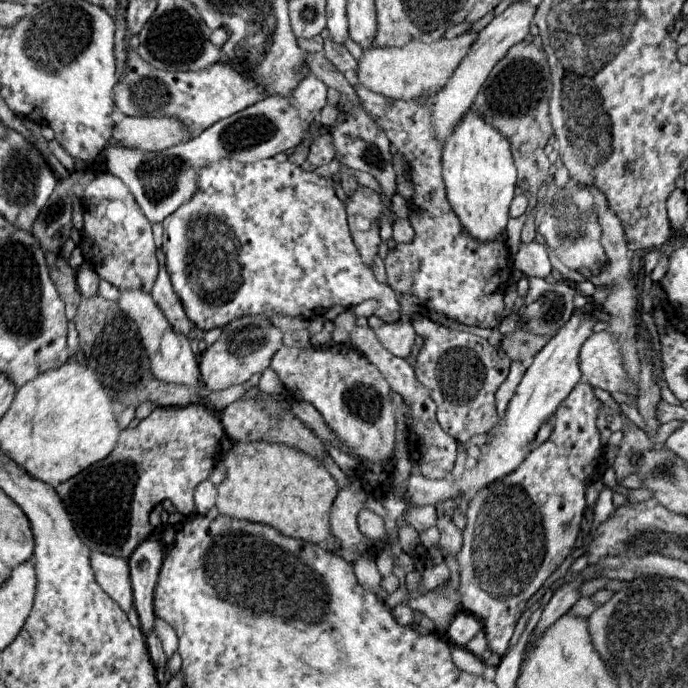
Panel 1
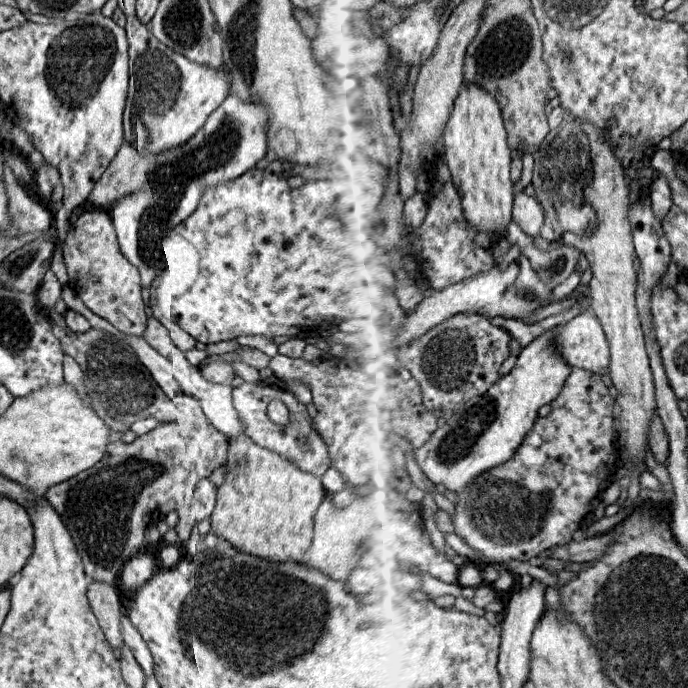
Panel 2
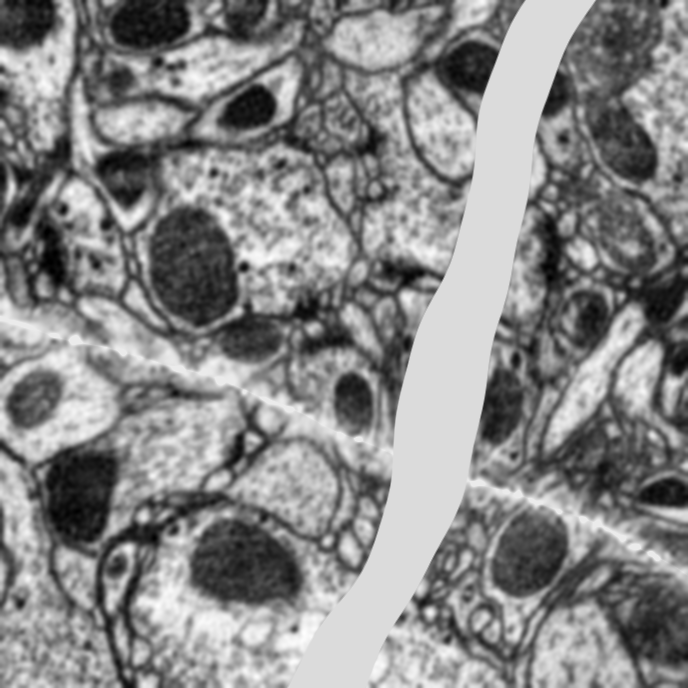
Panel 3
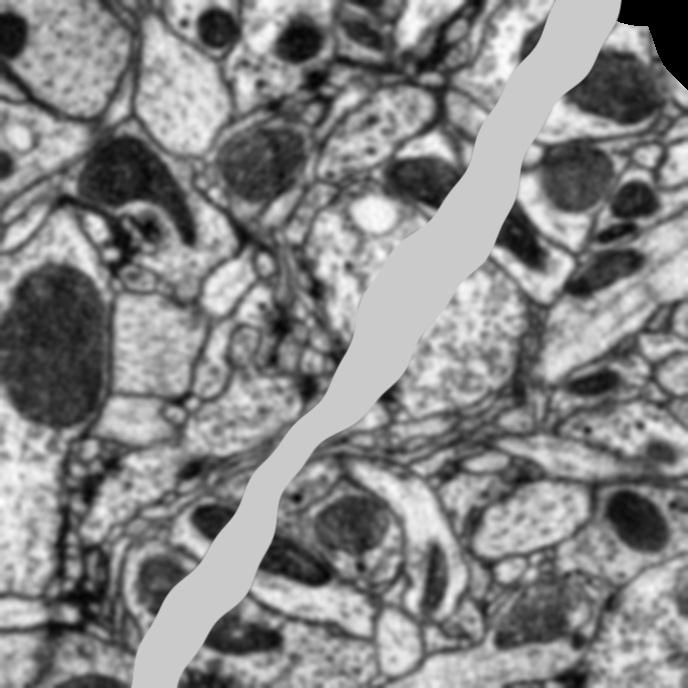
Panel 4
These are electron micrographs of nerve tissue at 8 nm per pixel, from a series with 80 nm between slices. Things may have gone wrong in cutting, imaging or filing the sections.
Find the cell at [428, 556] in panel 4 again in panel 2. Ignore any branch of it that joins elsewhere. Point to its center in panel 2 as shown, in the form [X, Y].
[518, 291]

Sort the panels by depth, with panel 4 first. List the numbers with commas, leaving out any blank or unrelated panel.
4, 2, 1, 3

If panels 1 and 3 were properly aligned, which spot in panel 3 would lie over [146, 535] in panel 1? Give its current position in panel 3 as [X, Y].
[125, 531]

